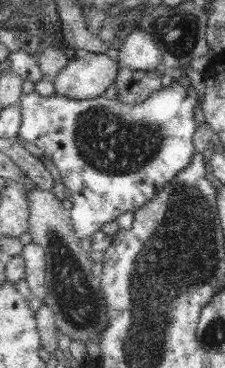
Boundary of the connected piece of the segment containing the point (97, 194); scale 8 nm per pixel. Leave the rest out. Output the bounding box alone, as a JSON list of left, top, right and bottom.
[18,78,197,240]

